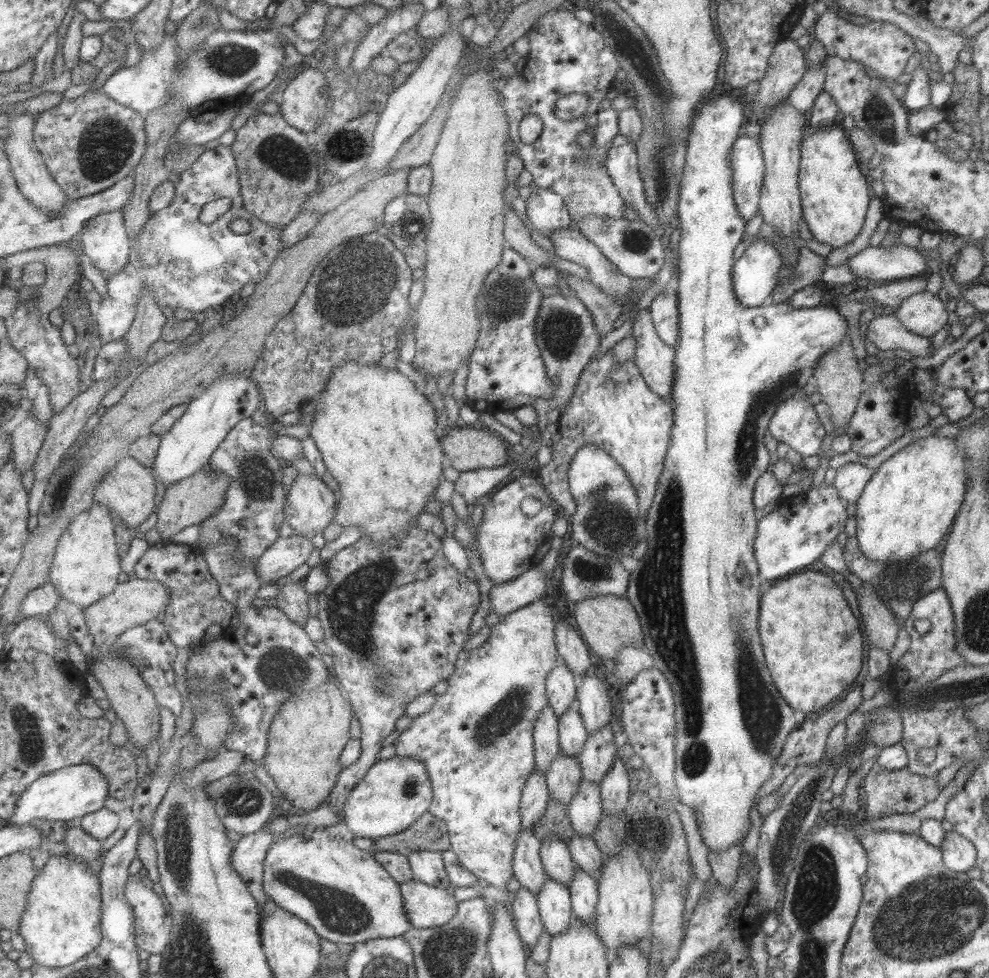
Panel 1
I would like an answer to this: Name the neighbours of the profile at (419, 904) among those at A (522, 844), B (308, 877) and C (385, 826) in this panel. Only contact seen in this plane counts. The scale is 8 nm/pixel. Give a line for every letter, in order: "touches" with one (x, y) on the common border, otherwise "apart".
A: apart
B: touches (402, 906)
C: apart

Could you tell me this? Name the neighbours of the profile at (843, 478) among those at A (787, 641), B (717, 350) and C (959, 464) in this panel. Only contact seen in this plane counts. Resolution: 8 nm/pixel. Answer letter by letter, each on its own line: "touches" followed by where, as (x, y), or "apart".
A: apart
B: apart
C: touches (863, 486)

